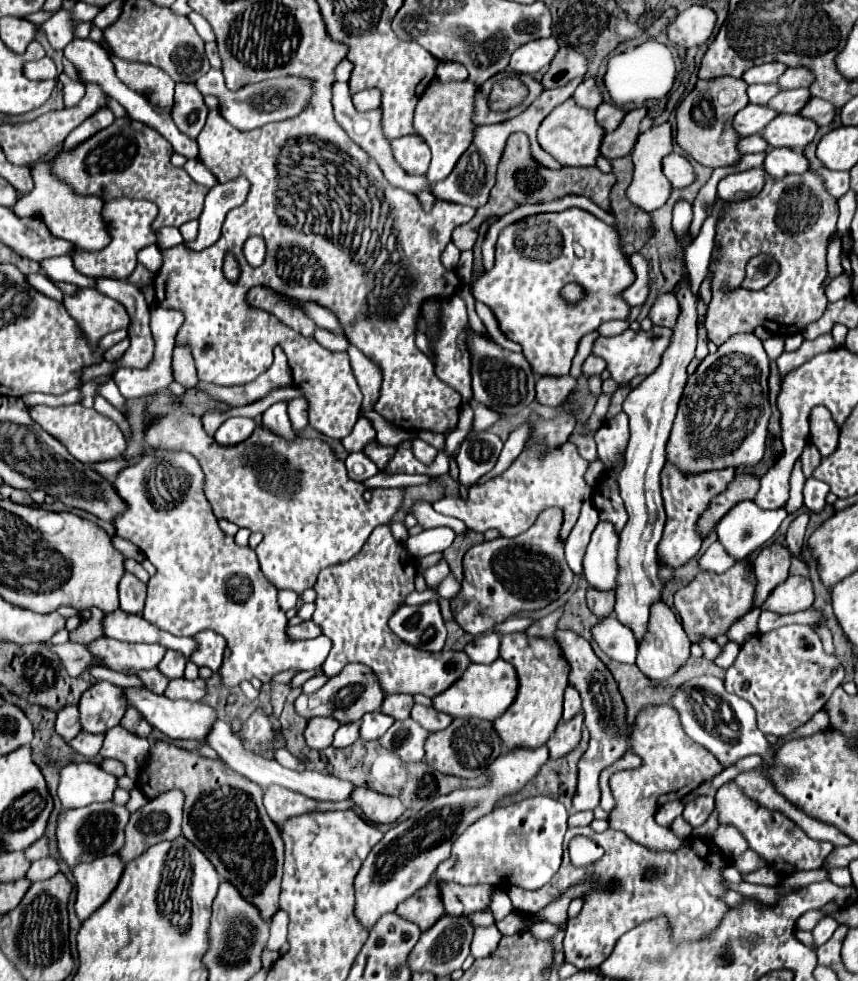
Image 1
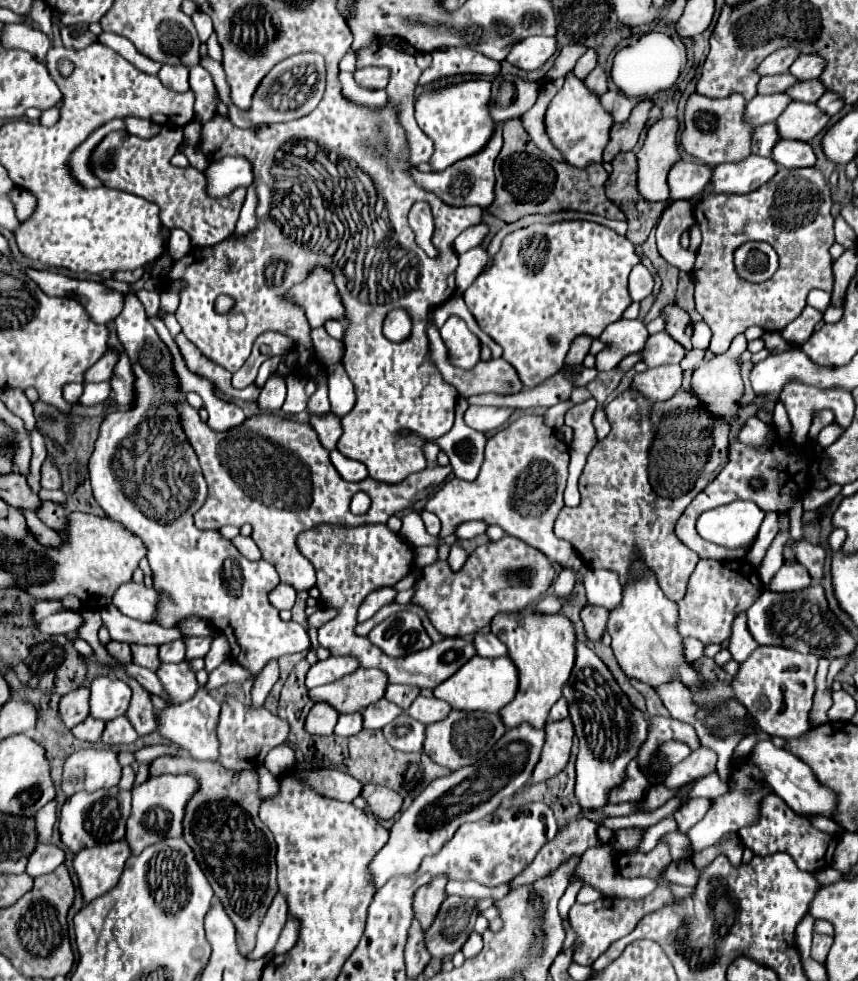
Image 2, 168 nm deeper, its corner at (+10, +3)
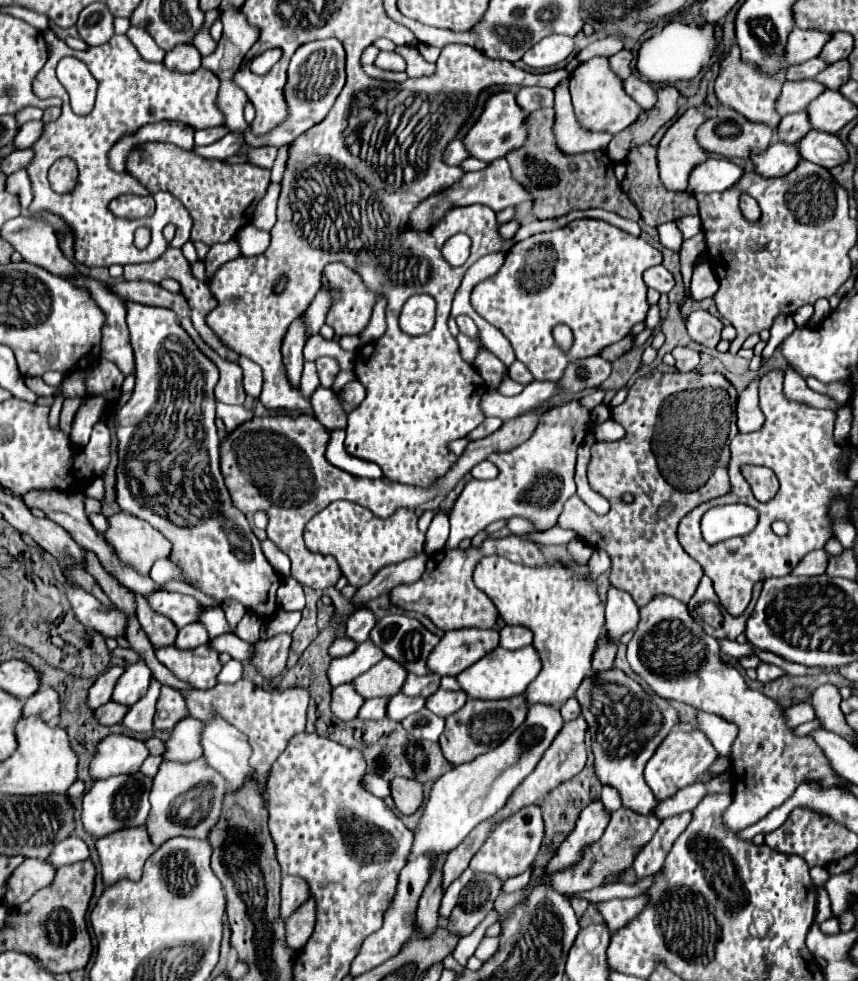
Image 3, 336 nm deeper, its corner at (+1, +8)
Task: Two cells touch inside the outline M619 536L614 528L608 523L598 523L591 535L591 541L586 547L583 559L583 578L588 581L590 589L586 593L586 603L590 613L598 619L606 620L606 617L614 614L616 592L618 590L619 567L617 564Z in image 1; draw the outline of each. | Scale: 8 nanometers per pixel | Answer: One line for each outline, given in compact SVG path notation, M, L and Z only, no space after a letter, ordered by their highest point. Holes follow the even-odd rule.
M598 523L593 531L582 564L582 576L590 588L599 592L617 592L619 536L608 523Z
M592 588L587 590L586 603L588 609L600 620L606 620L606 617L614 614L615 602L616 592L599 592Z

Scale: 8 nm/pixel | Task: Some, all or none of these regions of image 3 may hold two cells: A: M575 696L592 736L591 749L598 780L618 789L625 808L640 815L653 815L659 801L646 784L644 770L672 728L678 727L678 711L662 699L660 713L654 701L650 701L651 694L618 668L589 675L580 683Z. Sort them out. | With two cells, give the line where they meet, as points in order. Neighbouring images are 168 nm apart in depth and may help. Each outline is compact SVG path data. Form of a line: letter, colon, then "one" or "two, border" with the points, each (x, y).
A: one

